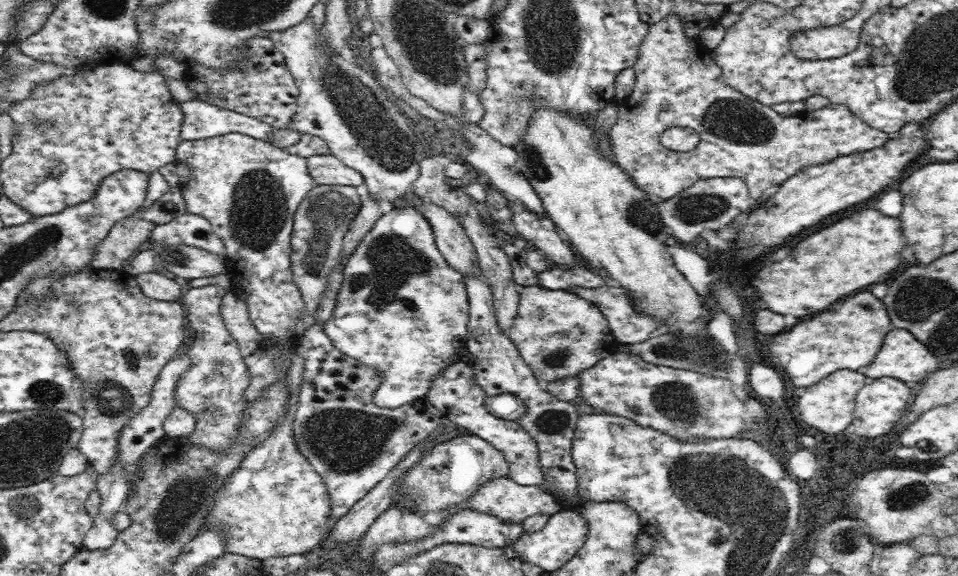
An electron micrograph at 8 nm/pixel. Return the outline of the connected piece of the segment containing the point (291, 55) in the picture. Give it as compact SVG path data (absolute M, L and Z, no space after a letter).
M317 2L308 16L298 24L269 34L274 47L284 56L288 70L299 88L297 107L288 123L287 129L316 135L327 142L331 153L346 166L356 169L368 186L371 198L379 200L394 200L403 197L407 189L418 178L420 163L425 158L424 148L420 140L414 136L408 119L399 111L398 103L391 102L385 88L378 82L376 74L368 74L353 61L346 61L341 56L329 56L323 52L320 42L320 30L324 26L324 3Z

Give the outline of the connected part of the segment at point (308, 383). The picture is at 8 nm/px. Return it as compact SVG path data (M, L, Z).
M318 323L294 340L293 351L302 357L304 374L294 420L294 438L304 455L326 483L331 502L331 526L340 520L367 492L387 476L418 444L442 425L443 415L425 398L396 409L373 406L374 394L381 378L374 366L365 365L340 352Z

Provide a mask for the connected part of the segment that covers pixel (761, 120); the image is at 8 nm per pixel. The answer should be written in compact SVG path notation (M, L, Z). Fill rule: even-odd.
M674 12L649 26L633 69L636 75L635 87L627 96L626 107L618 106L618 120L608 134L609 142L615 162L652 200L676 197L676 194L681 194L700 178L742 177L752 202L760 201L806 166L882 148L890 140L883 130L872 128L844 104L828 103L819 111L785 117L772 110L771 105L762 104L734 90L724 82L722 69L712 60L712 51L704 47L699 39L686 37L684 25ZM672 126L690 127L700 135L700 142L693 151L680 152L662 146L660 134Z

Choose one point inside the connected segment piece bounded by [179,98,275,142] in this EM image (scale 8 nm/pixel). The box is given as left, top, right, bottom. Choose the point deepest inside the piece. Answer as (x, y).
(201, 119)

